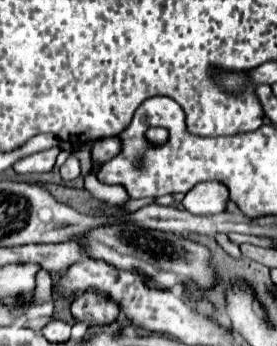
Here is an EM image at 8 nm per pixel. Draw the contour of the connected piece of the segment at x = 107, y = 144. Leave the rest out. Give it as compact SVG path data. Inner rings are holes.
M120 137L100 139L100 141L92 147L92 159L94 159L94 163L98 163L98 161L106 163L108 159L116 157L120 151L122 151L122 141L120 141Z

